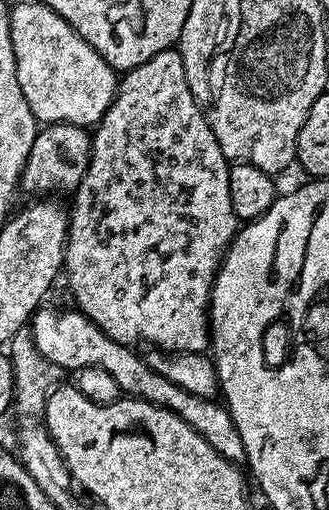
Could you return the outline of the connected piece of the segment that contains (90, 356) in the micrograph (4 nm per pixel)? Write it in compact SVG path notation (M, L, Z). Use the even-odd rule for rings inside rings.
M41 307L31 318L31 334L34 345L38 348L43 360L49 361L61 371L66 371L66 369L102 369L103 372L109 373L110 379L121 388L122 394L141 397L143 400L151 402L152 405L171 410L175 415L179 415L179 419L191 423L191 427L195 427L195 431L199 431L203 435L203 439L207 439L207 443L211 443L211 447L215 447L215 451L219 451L219 455L223 455L228 461L234 463L245 461L243 439L239 439L239 431L235 431L235 423L231 419L228 409L222 407L216 400L187 395L187 391L183 391L183 387L175 387L175 383L163 379L163 375L159 375L159 371L151 371L151 367L147 367L145 358L140 352L137 353L130 346L108 337L98 325L91 323L80 311L59 312L63 311L58 311L53 307Z

